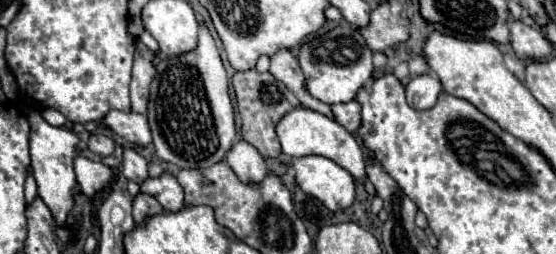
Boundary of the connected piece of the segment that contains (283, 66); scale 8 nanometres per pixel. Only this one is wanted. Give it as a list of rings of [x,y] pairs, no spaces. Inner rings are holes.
[[[281,49],[277,51],[273,57],[271,57],[271,67],[269,67],[269,73],[279,79],[281,83],[285,83],[285,87],[289,91],[295,93],[295,97],[299,99],[299,103],[303,107],[309,107],[313,111],[319,111],[327,117],[333,117],[331,113],[331,107],[327,103],[321,103],[317,99],[313,99],[307,89],[305,89],[305,77],[301,73],[301,67],[297,63],[297,59],[293,57],[293,53],[289,49]]]

